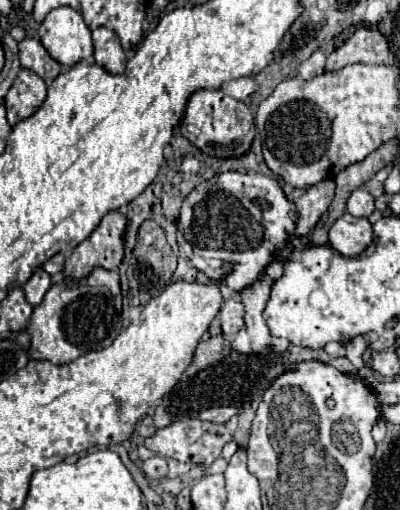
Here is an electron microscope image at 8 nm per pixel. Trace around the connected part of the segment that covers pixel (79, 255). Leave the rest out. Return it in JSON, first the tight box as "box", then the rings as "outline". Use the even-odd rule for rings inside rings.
{"box":[65,211,129,279],"outline":[[[109,211],[99,227],[79,243],[65,261],[65,275],[81,279],[95,267],[117,269],[125,257],[125,231],[129,219],[121,211]]]}

